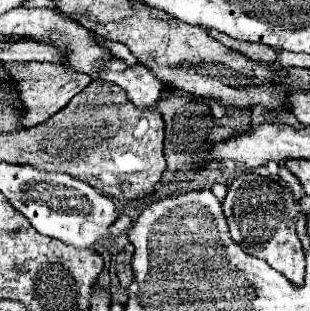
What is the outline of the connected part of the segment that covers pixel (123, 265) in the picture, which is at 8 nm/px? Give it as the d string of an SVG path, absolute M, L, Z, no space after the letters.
M124 250L118 252L118 256L116 256L116 276L118 276L118 282L122 288L128 288L132 284L130 260L132 260L132 254L124 252Z

